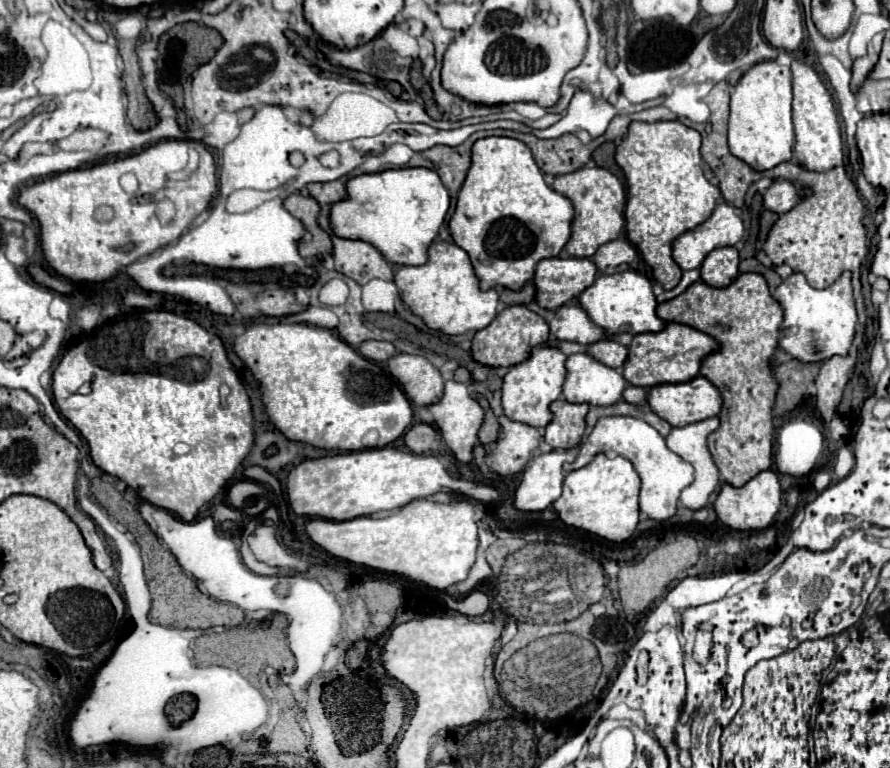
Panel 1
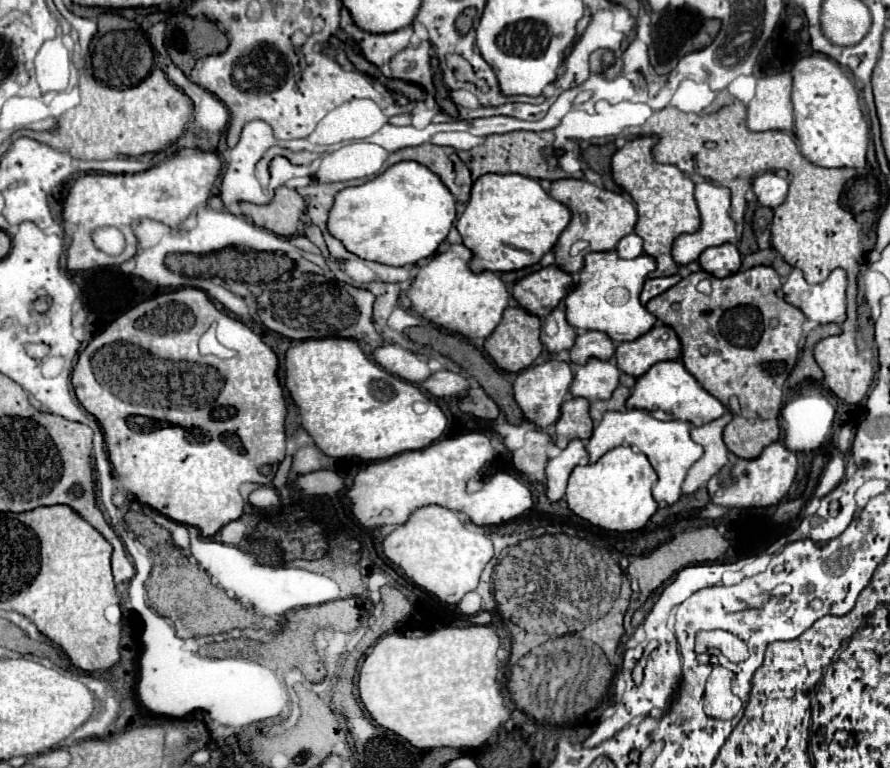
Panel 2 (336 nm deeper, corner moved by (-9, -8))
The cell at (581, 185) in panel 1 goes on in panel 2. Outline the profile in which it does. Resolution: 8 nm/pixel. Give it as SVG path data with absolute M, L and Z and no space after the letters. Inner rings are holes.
M575 178L555 180L555 182L551 182L549 196L559 200L561 204L565 204L569 208L569 212L571 212L571 222L561 232L561 236L559 236L559 240L555 242L555 248L553 248L555 264L561 270L569 272L569 274L577 274L581 270L583 254L585 254L585 252L581 252L579 258L571 258L569 248L571 248L573 242L587 240L591 252L605 252L605 250L613 250L617 246L617 242L623 236L631 234L633 228L635 228L635 222L637 222L635 206L627 198L623 198L621 194L605 190L605 188L599 188L595 184L589 184L587 180L575 180Z

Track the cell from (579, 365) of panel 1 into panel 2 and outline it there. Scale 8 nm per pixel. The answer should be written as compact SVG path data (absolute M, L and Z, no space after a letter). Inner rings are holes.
M589 358L587 364L575 368L571 382L571 396L581 396L587 400L607 400L619 386L619 370L613 360Z

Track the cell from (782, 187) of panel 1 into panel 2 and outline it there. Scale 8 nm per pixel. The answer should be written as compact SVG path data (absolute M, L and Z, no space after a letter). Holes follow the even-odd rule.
M763 172L753 178L753 192L757 200L767 208L777 208L785 200L787 186L789 182L775 172Z

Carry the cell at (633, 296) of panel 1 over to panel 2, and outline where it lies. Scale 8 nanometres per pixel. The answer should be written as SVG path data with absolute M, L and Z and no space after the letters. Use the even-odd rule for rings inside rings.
M617 250L607 252L589 252L585 254L583 268L579 270L579 282L565 296L565 314L567 322L579 330L599 330L605 332L615 342L627 342L649 332L655 324L651 316L639 302L639 294L647 274L655 270L655 258L641 254L631 260L619 258ZM621 288L625 288L627 300L621 300Z

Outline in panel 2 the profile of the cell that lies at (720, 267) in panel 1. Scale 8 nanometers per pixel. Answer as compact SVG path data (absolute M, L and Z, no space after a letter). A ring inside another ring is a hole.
M721 244L721 246L707 248L699 256L699 264L701 264L701 258L703 258L703 270L717 278L735 274L741 266L741 254L739 254L737 246L733 246L733 244Z

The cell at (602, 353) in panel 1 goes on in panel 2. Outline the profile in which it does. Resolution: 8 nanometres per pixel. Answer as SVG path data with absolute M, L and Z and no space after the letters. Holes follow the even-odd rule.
M589 330L587 334L581 332L577 336L575 346L569 350L569 354L571 354L571 362L575 362L575 364L585 364L591 356L595 356L599 360L609 360L615 354L615 346L607 334Z

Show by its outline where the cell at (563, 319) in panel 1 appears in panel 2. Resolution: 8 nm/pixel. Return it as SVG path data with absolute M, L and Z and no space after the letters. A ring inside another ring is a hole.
M555 308L541 322L541 342L551 354L569 350L575 344L575 336L575 328L569 326L569 322L565 320L565 312L561 308Z

